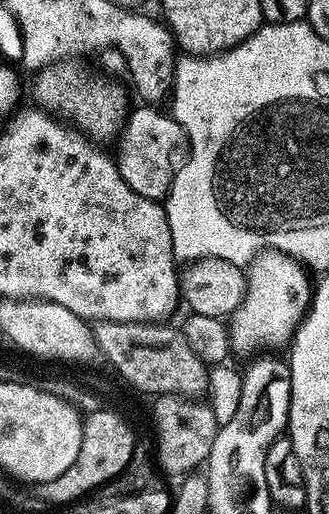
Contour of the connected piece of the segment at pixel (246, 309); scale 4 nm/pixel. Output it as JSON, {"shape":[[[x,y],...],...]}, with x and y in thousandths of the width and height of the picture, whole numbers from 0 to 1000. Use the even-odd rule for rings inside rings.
{"shape":[[[809,484],[754,512],[745,574],[736,576],[733,589],[690,619],[696,679],[711,691],[720,687],[793,693],[809,685],[842,685],[851,673],[875,675],[888,667],[903,636],[915,632],[915,623],[945,593],[945,549],[939,556],[936,537],[942,539],[930,519],[918,518],[903,504],[881,502],[878,496],[860,494],[848,486]]]}

